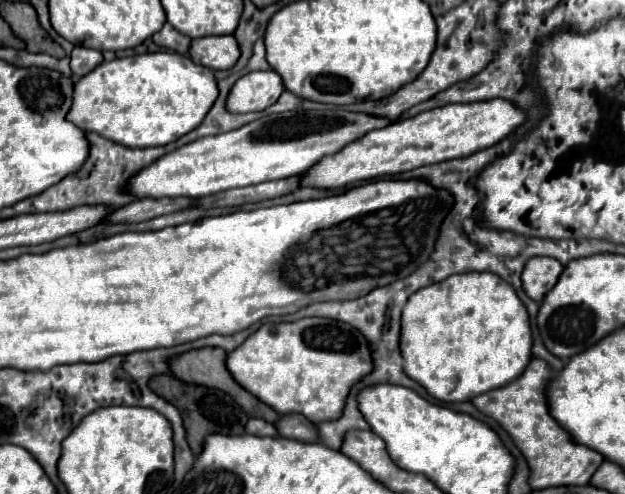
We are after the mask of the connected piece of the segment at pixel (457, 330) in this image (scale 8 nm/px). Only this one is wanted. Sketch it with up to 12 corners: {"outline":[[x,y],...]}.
{"outline":[[492,272],[402,310],[404,372],[444,402],[516,380],[528,312]]}

